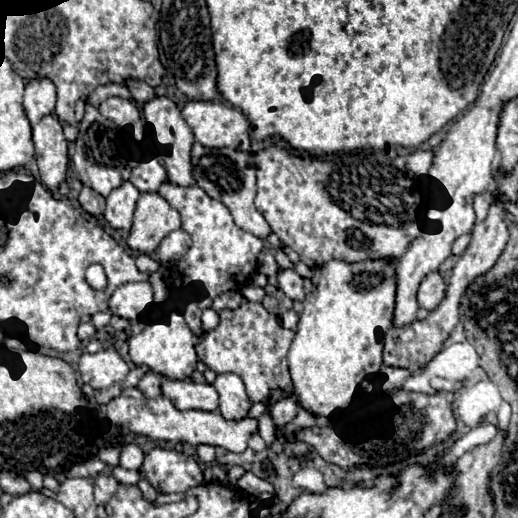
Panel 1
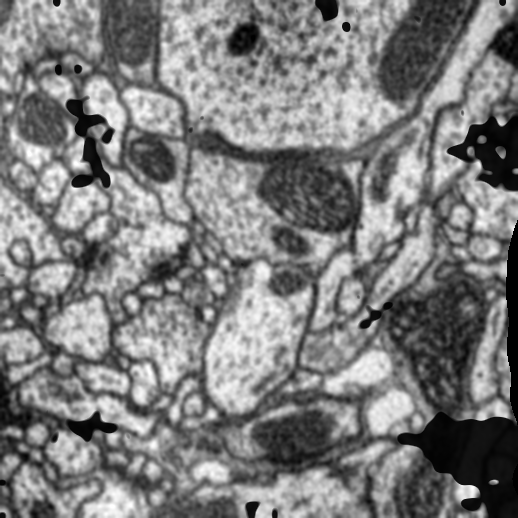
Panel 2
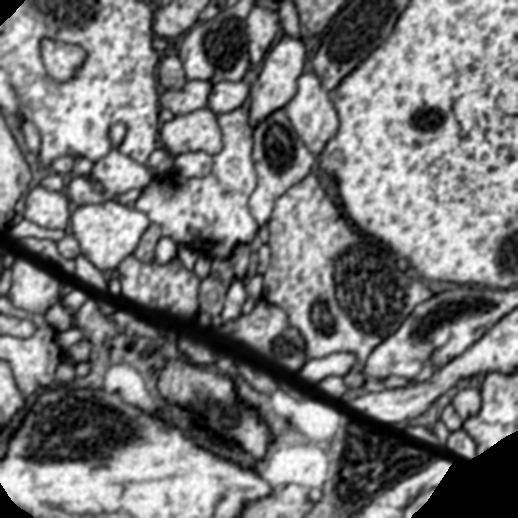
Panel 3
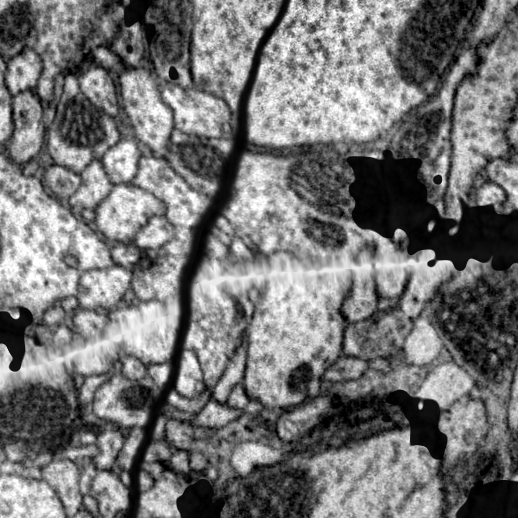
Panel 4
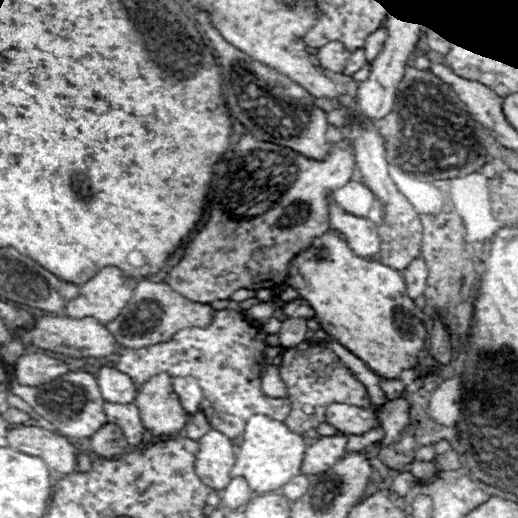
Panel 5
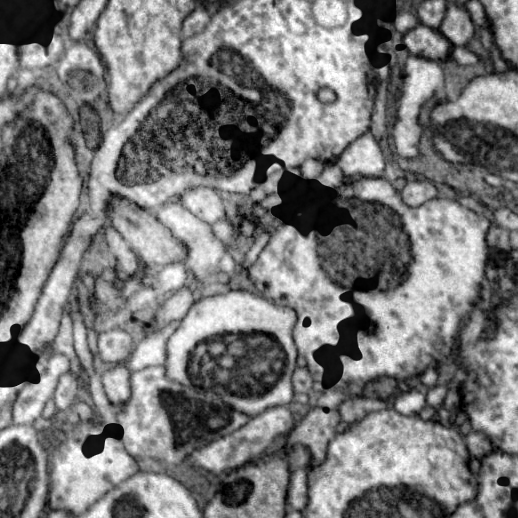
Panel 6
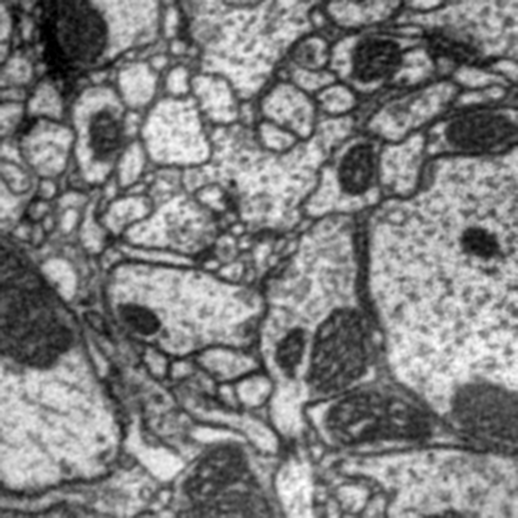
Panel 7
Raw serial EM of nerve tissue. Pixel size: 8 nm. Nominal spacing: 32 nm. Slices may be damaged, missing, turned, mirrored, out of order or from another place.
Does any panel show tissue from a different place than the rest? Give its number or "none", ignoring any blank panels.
6

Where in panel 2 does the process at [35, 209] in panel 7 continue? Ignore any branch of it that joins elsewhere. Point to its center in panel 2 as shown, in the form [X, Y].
[133, 470]

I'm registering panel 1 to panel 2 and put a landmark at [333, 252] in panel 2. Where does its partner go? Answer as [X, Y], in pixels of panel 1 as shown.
[407, 247]

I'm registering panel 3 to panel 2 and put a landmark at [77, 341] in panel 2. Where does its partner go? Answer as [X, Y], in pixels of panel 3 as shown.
[96, 242]

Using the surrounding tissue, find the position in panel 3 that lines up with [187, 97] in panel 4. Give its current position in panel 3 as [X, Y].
[316, 95]

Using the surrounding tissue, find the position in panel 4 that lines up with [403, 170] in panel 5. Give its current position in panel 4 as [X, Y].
[437, 310]

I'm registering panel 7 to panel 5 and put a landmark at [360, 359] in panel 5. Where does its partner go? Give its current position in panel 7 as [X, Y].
[155, 265]

